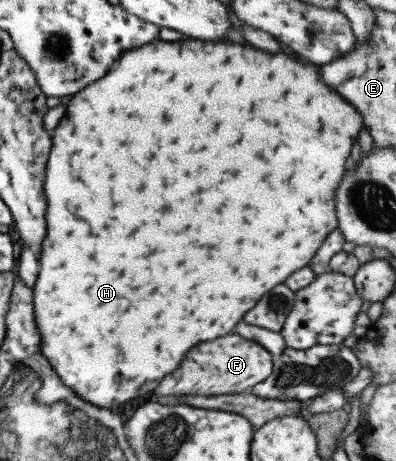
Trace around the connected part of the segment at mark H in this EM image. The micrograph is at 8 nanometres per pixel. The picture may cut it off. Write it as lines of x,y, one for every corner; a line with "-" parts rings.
182,37
177,42
163,42
161,39
149,42
140,48
135,48
131,51
125,52
116,63
111,66
107,74
103,78
87,84
83,90
79,90
77,94
71,96
69,104
65,106
65,114
59,120
59,124
55,125
51,134
51,148
45,165
45,178
43,179
43,192
45,192
45,238
41,242
40,251
38,254
38,271
35,277
35,283
32,287
32,300
33,300
33,322
37,326
37,332
41,336
39,341
39,350
43,354
43,358
49,362
49,366
53,368
53,372
57,378
71,388
73,392
83,400
83,402
93,404
97,408
105,408
112,410
117,408
125,402
131,402
139,396
151,392
161,380
163,376
167,376
169,372
173,372
179,362
183,360
185,352
193,346
197,346
199,342
205,340
213,340
219,336
225,336
233,330
235,322
239,322
239,318
243,316
243,312
251,310
255,306
255,300
259,300
267,290
271,290
273,286
281,284
291,272
303,268
311,260
311,257
317,248
323,242
323,239
333,229
337,228
337,219
335,208
333,208
333,192
341,181
341,174
347,168
345,160
350,156
350,149
352,142
357,142
357,134
360,128
363,128
361,115
353,108
347,101
339,97
335,91
331,91
318,76
320,66
315,64
299,64
291,58
287,58
285,54
265,54
261,50
255,48
245,48
239,44
215,44
215,42
199,42
199,40
189,39

